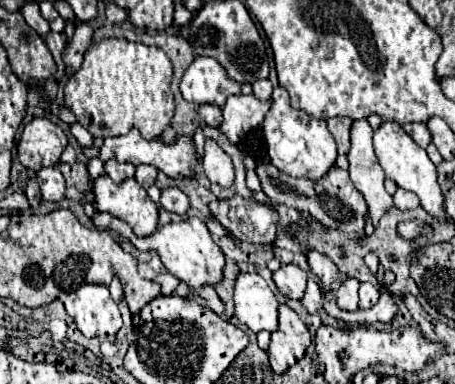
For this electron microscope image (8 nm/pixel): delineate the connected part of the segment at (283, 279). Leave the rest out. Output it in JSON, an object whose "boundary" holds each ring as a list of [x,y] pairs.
{"boundary":[[[287,263],[287,265],[283,265],[281,269],[277,269],[273,273],[273,281],[275,281],[277,289],[285,297],[289,297],[289,299],[303,299],[307,273],[301,267],[297,267],[293,263]]]}

